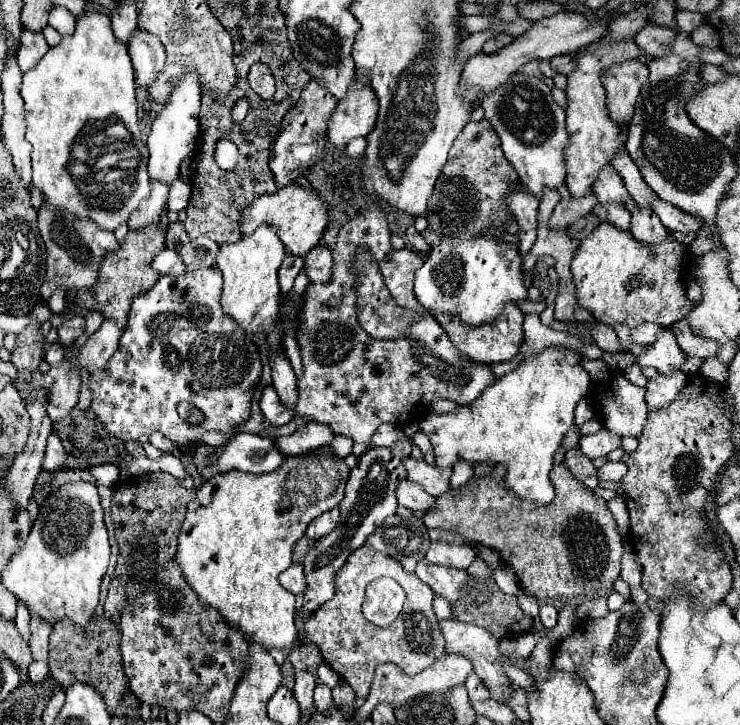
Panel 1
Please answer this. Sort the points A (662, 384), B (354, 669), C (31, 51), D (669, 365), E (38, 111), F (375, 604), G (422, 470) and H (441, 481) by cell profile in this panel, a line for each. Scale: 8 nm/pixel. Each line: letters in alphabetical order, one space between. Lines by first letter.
A
B
C
D
E
F
G H

